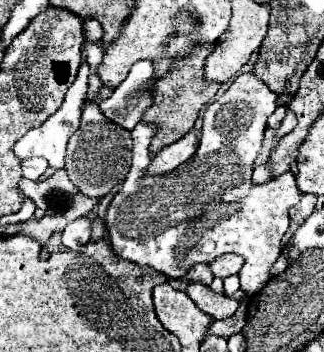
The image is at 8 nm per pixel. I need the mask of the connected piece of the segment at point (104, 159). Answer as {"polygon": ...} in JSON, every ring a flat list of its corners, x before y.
{"polygon":[[85,40,83,44,85,48,85,56,89,60,91,66,91,74,89,74,89,94,87,100,89,104,83,110,83,118,79,128,75,130,75,134,69,138,67,144,67,156,65,156,65,170,69,180,79,188,79,192,83,192,89,198,103,198,105,194,109,194,119,182,125,180,127,172,129,172,129,162,131,162,131,132,113,124,111,120,107,120,99,106,93,102,93,98,97,96,97,92,103,88,101,80,97,78,95,70,101,62,103,56,103,46,99,42,89,42]]}

